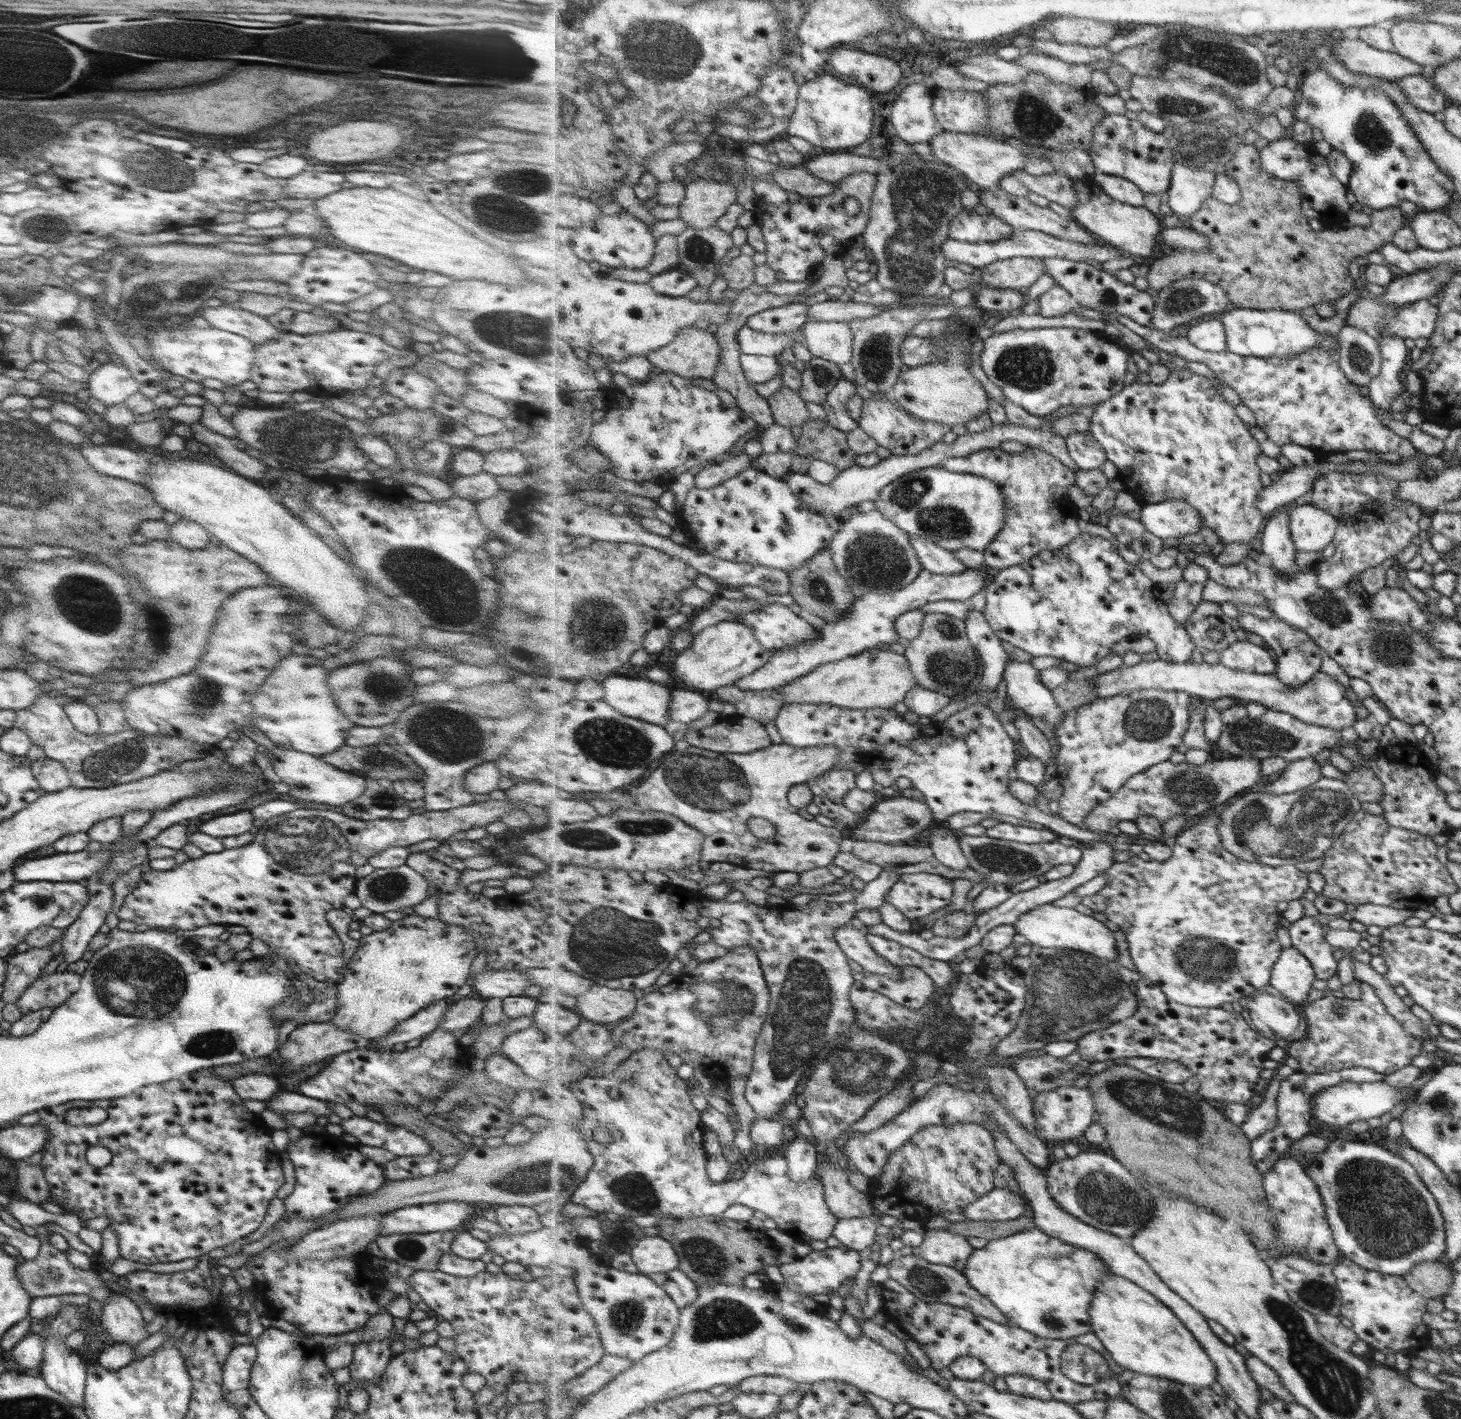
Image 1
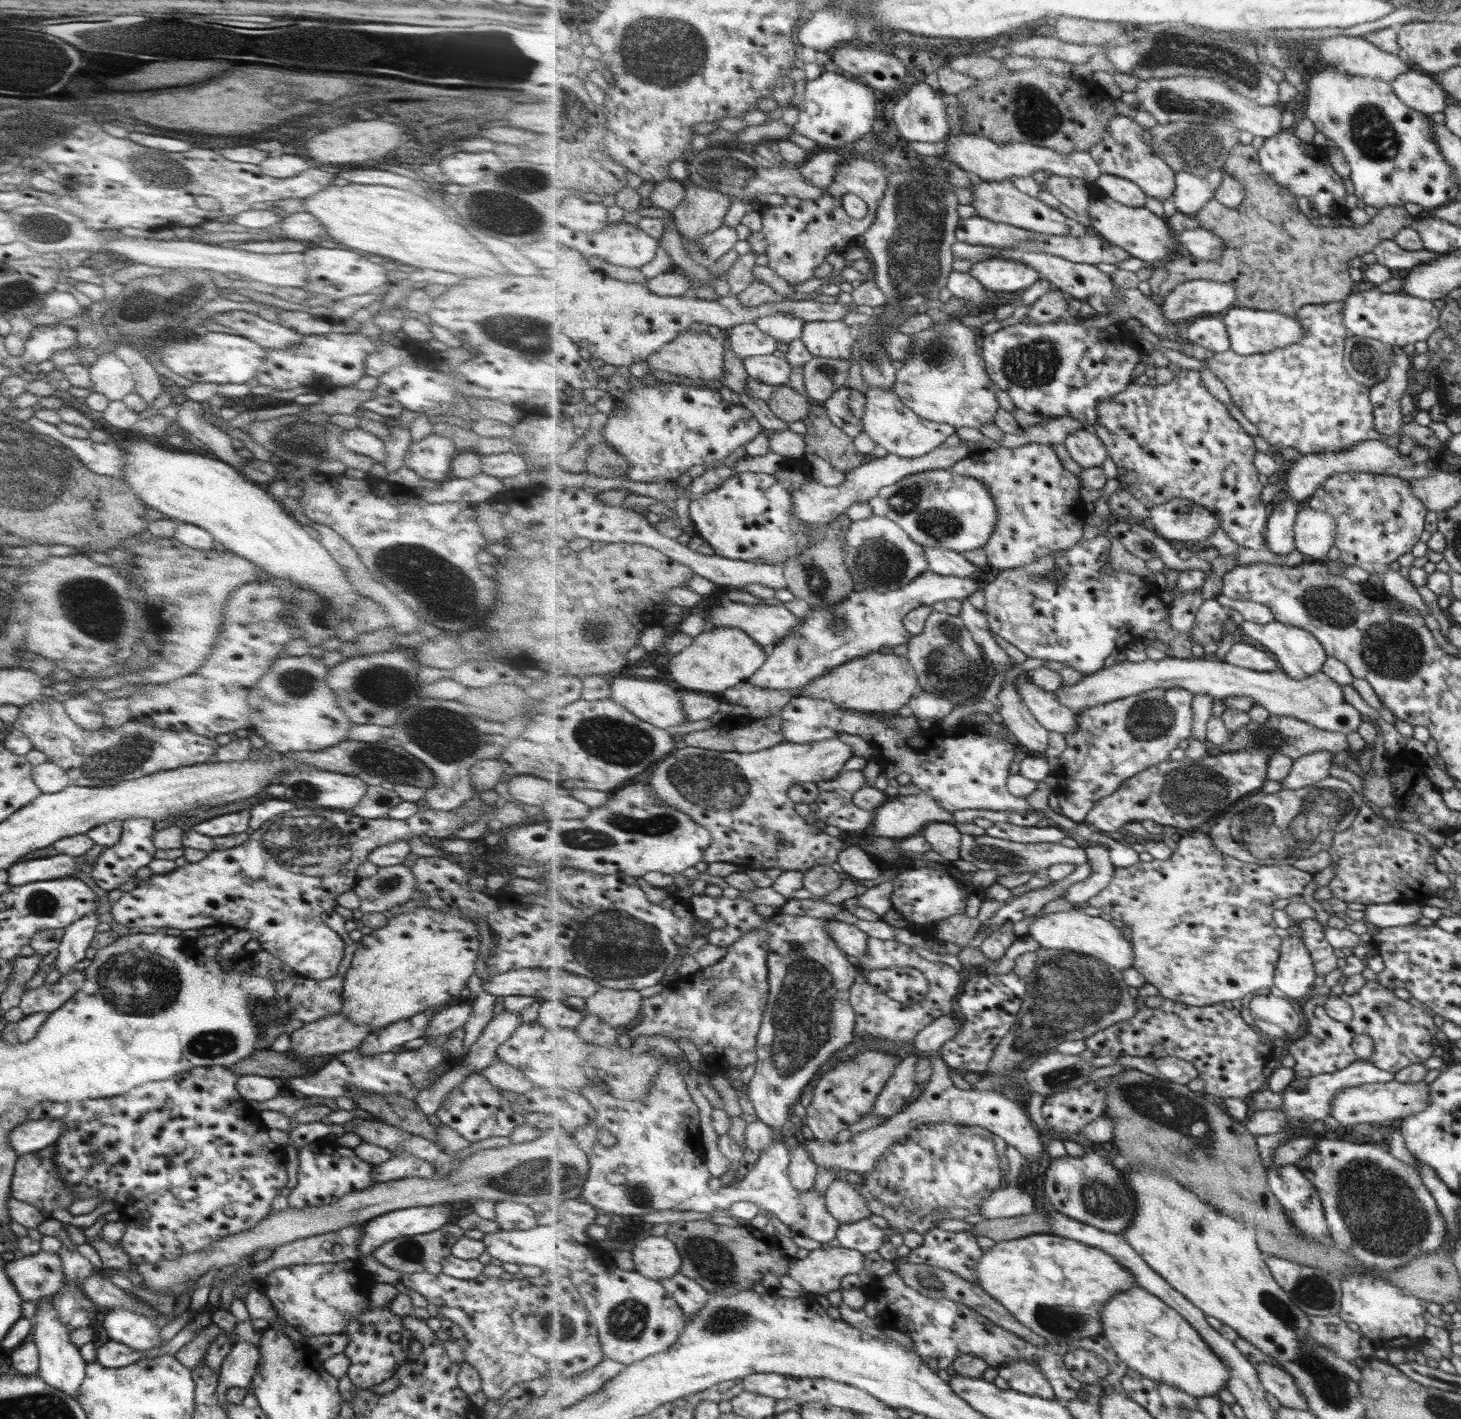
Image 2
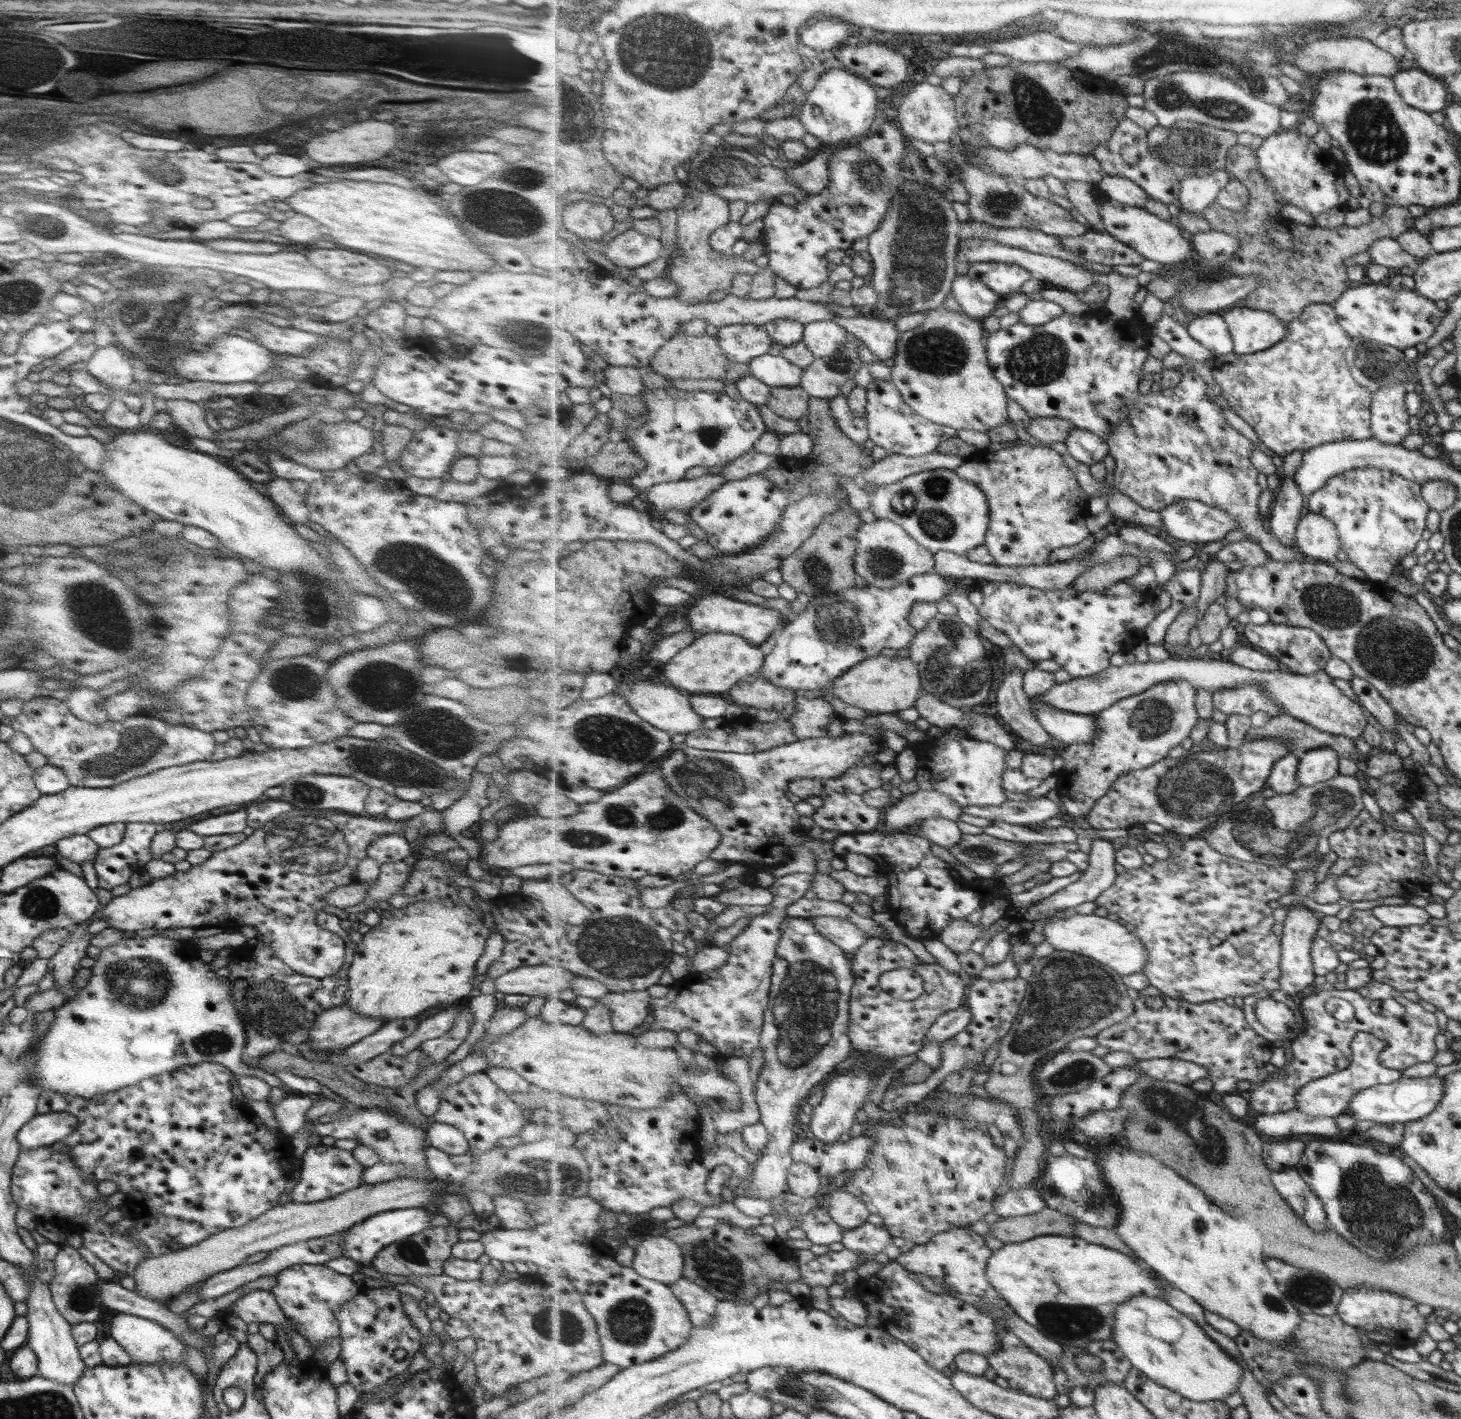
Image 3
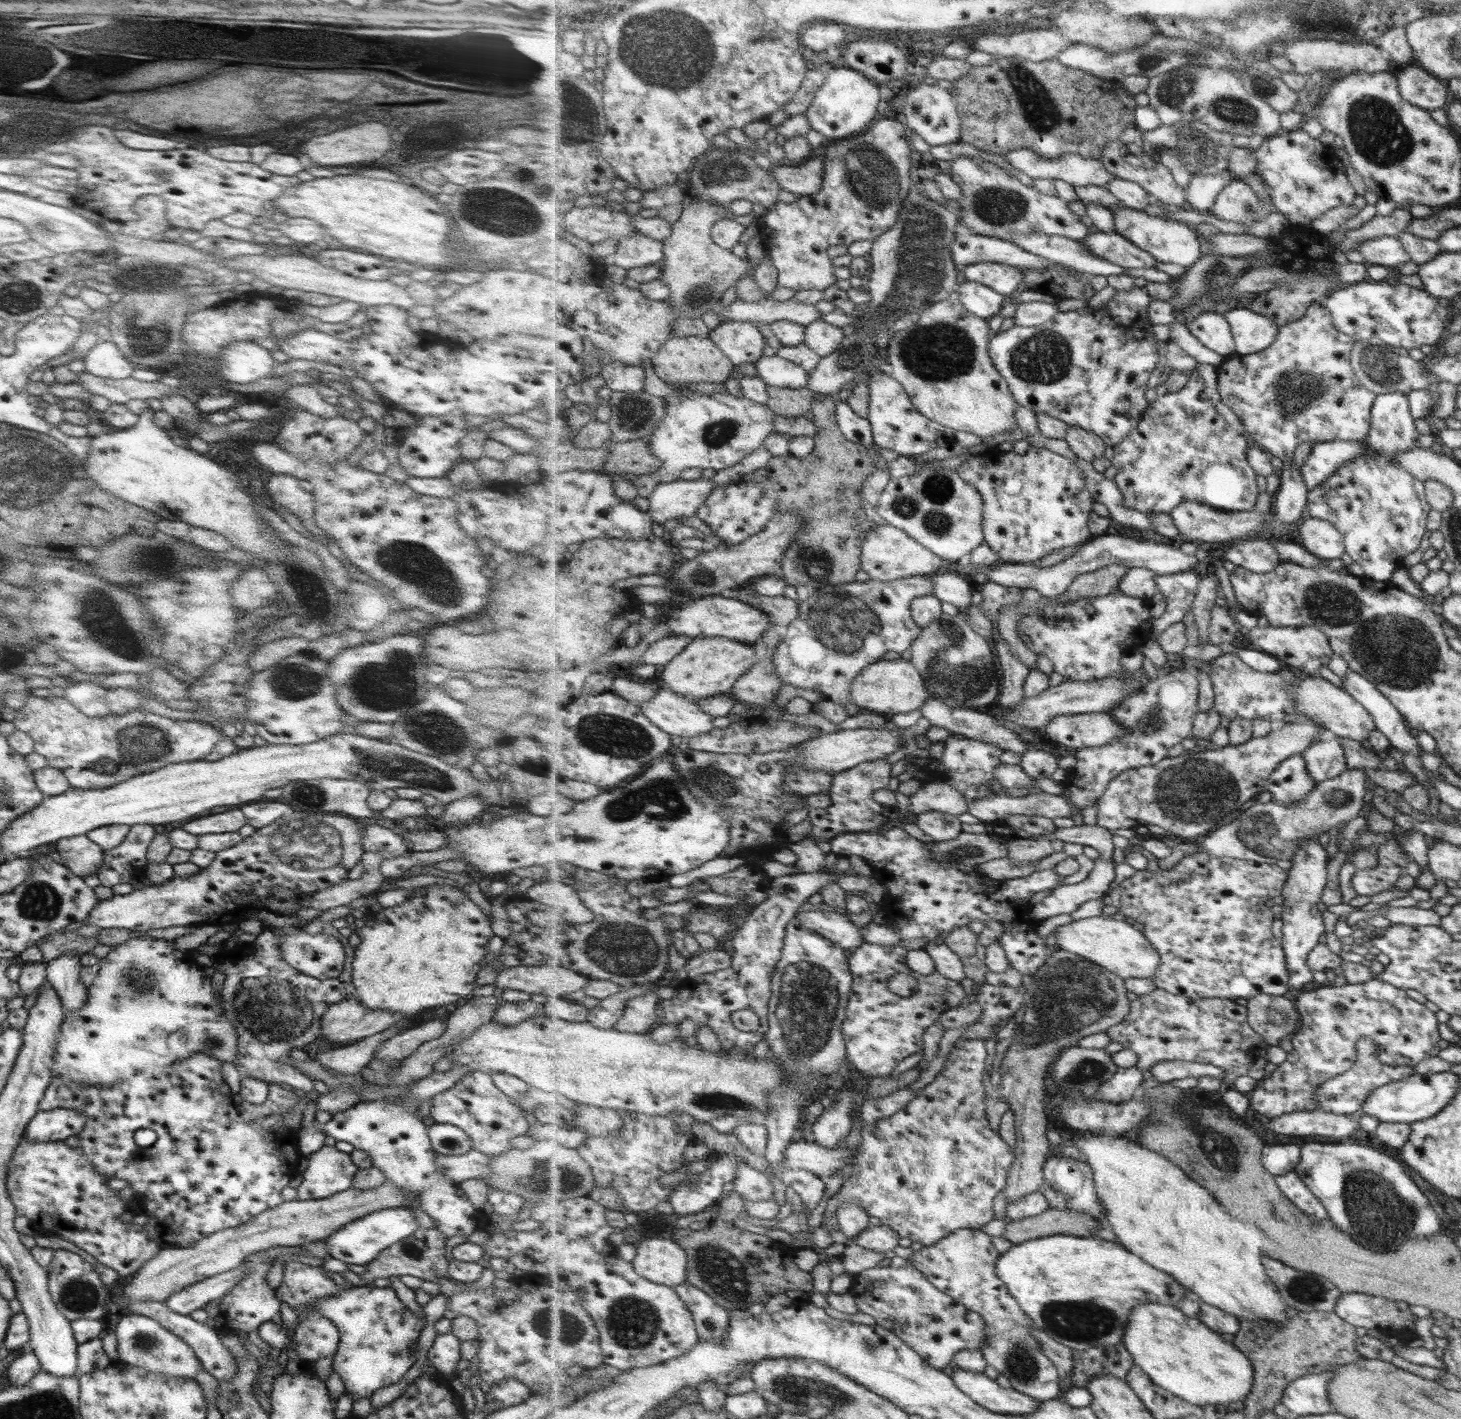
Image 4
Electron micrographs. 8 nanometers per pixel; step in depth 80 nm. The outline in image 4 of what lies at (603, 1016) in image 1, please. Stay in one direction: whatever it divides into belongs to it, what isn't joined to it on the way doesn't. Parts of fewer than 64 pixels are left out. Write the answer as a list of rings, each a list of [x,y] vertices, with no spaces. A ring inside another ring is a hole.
[[[654,992],[630,998],[614,1028],[625,1032],[649,1033],[659,1022],[657,1010],[659,1010],[659,998]]]

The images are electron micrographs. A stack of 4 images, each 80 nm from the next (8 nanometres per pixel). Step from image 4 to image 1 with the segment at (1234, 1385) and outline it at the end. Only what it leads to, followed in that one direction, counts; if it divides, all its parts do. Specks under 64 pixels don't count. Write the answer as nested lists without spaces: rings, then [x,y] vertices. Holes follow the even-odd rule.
[[[1115,1273],[1104,1276],[1104,1280],[1100,1280],[1098,1290],[1101,1290],[1101,1294],[1094,1296],[1090,1310],[1093,1332],[1103,1341],[1105,1348],[1109,1350],[1109,1354],[1117,1364],[1133,1372],[1176,1380],[1193,1388],[1209,1388],[1218,1382],[1216,1364],[1176,1312],[1161,1302],[1156,1295],[1136,1282]]]

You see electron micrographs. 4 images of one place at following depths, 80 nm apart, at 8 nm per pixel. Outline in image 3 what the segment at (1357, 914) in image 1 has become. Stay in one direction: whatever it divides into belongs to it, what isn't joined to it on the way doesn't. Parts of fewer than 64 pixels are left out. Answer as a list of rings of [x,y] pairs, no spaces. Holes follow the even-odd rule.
[[[1397,901],[1378,902],[1371,905],[1371,914],[1383,924],[1383,926],[1413,926],[1425,924],[1431,917],[1425,910],[1417,905],[1409,905],[1407,902]]]

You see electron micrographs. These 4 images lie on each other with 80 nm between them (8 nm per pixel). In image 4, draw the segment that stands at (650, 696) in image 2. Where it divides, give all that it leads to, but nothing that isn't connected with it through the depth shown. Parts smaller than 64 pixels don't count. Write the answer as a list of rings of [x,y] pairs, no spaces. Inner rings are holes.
[[[666,686],[657,689],[649,702],[639,705],[643,714],[669,735],[684,740],[711,733],[713,717],[688,697],[673,692]]]

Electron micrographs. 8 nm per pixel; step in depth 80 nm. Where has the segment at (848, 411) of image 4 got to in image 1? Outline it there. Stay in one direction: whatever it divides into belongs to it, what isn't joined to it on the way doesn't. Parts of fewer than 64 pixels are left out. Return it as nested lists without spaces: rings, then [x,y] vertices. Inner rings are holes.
[[[839,377],[836,388],[832,390],[823,404],[826,411],[826,420],[839,430],[845,431],[848,435],[852,430],[859,427],[859,423],[848,412],[847,402],[851,397],[857,395],[857,388],[849,380]]]

